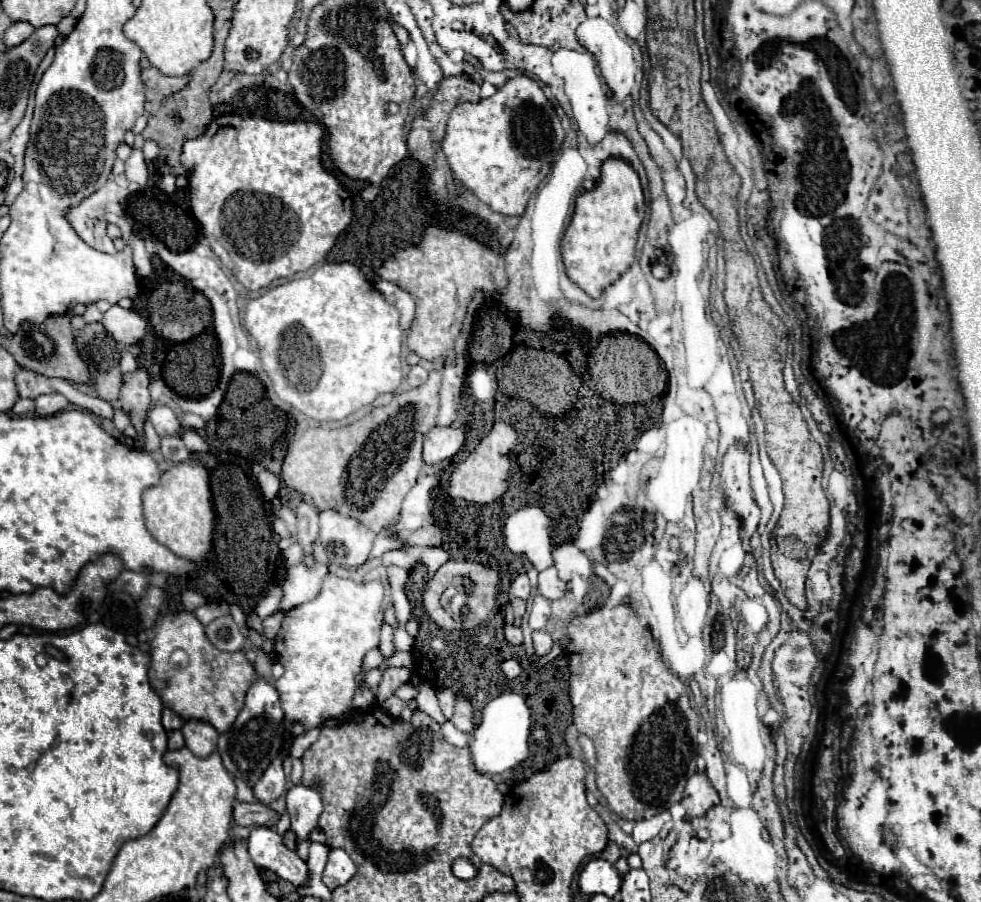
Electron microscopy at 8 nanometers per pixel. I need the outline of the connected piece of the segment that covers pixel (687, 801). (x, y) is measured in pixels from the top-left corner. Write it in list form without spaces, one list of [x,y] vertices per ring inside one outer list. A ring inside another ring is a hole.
[[[701,771],[689,777],[685,791],[683,791],[683,807],[687,809],[687,817],[701,817],[707,813],[707,809],[715,807],[719,803],[719,793],[713,789],[709,777]]]

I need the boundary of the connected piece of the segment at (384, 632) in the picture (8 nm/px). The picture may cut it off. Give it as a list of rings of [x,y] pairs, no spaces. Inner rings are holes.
[[[387,623],[381,629],[381,645],[379,645],[379,649],[381,649],[381,653],[385,657],[391,657],[393,651],[395,651],[395,647],[393,647],[393,629]]]

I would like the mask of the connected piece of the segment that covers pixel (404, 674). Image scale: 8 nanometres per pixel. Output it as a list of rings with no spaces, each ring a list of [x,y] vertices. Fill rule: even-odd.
[[[399,667],[385,669],[383,679],[381,679],[379,687],[377,687],[377,695],[375,695],[377,703],[383,703],[385,699],[389,699],[397,687],[401,687],[403,683],[409,681],[409,677],[411,677],[409,669],[399,669]]]

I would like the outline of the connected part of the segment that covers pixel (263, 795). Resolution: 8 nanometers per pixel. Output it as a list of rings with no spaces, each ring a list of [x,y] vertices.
[[[279,753],[273,761],[271,767],[267,767],[267,771],[263,773],[263,777],[253,785],[253,793],[255,797],[269,805],[271,801],[275,801],[281,793],[285,793],[285,773],[283,773],[283,753]]]

